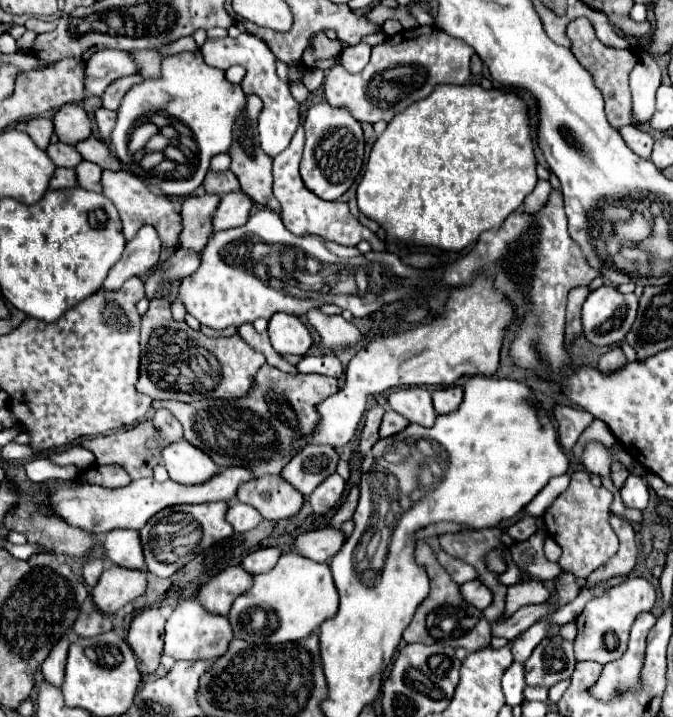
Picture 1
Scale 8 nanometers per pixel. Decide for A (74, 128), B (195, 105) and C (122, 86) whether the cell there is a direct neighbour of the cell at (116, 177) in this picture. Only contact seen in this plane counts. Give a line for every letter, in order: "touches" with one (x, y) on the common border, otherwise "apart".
A: apart
B: touches (165, 195)
C: apart

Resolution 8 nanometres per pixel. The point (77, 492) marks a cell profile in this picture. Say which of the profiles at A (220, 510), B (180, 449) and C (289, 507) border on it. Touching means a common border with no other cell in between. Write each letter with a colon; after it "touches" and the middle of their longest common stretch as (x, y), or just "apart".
A: touches (202, 502)
B: touches (197, 483)
C: touches (241, 485)

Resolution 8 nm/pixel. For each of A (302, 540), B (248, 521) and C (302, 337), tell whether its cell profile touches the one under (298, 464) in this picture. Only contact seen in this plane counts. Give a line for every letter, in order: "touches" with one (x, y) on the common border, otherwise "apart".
A: apart
B: apart
C: apart

